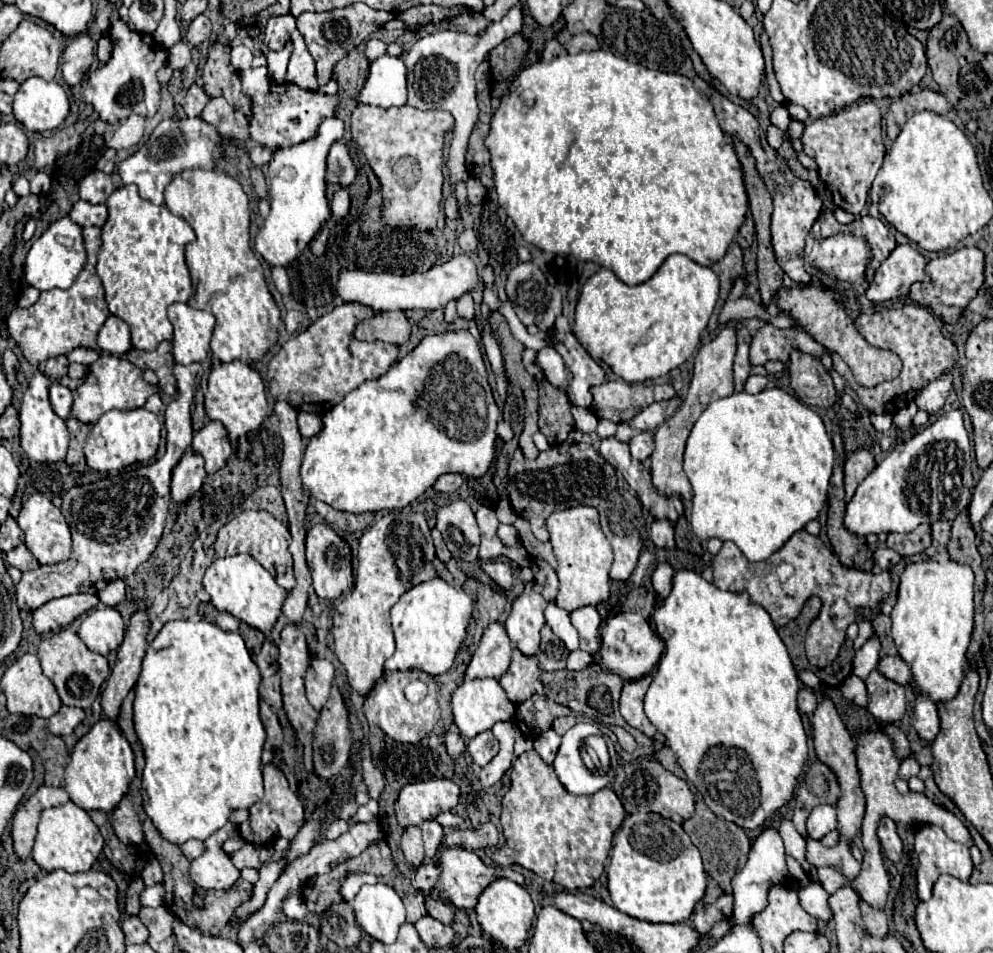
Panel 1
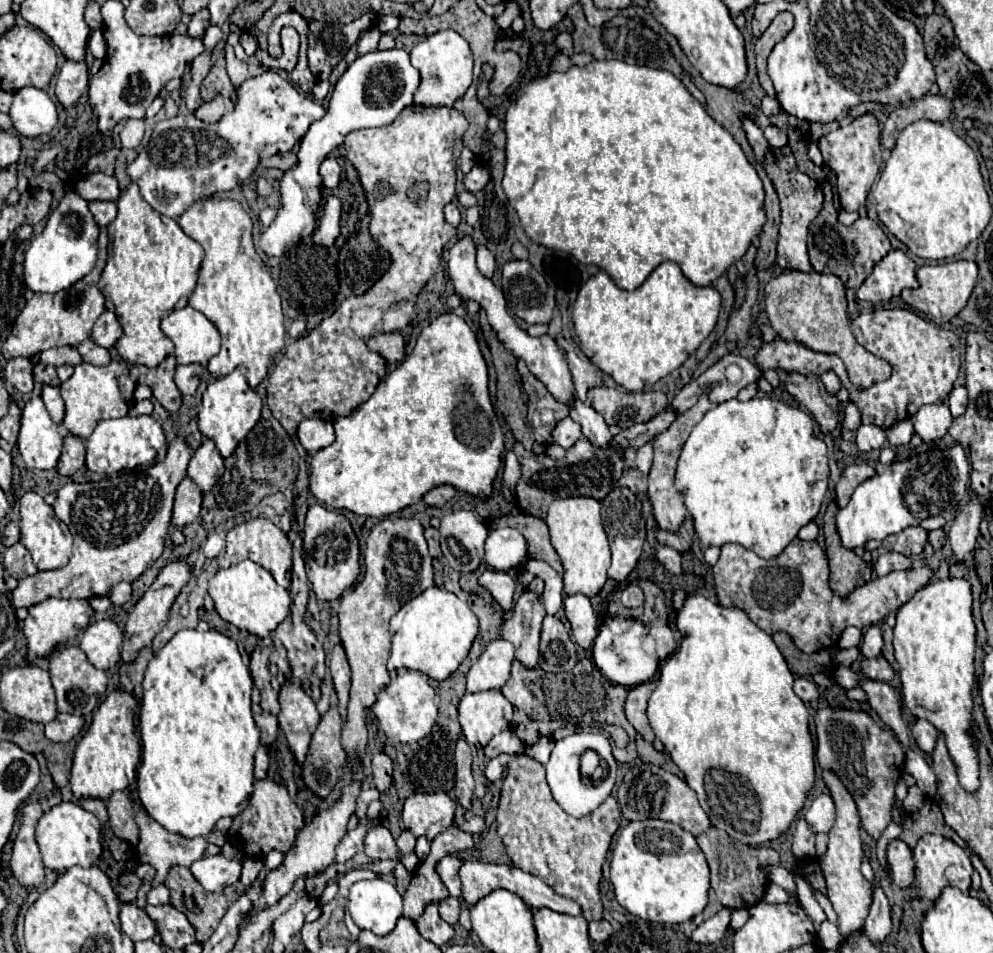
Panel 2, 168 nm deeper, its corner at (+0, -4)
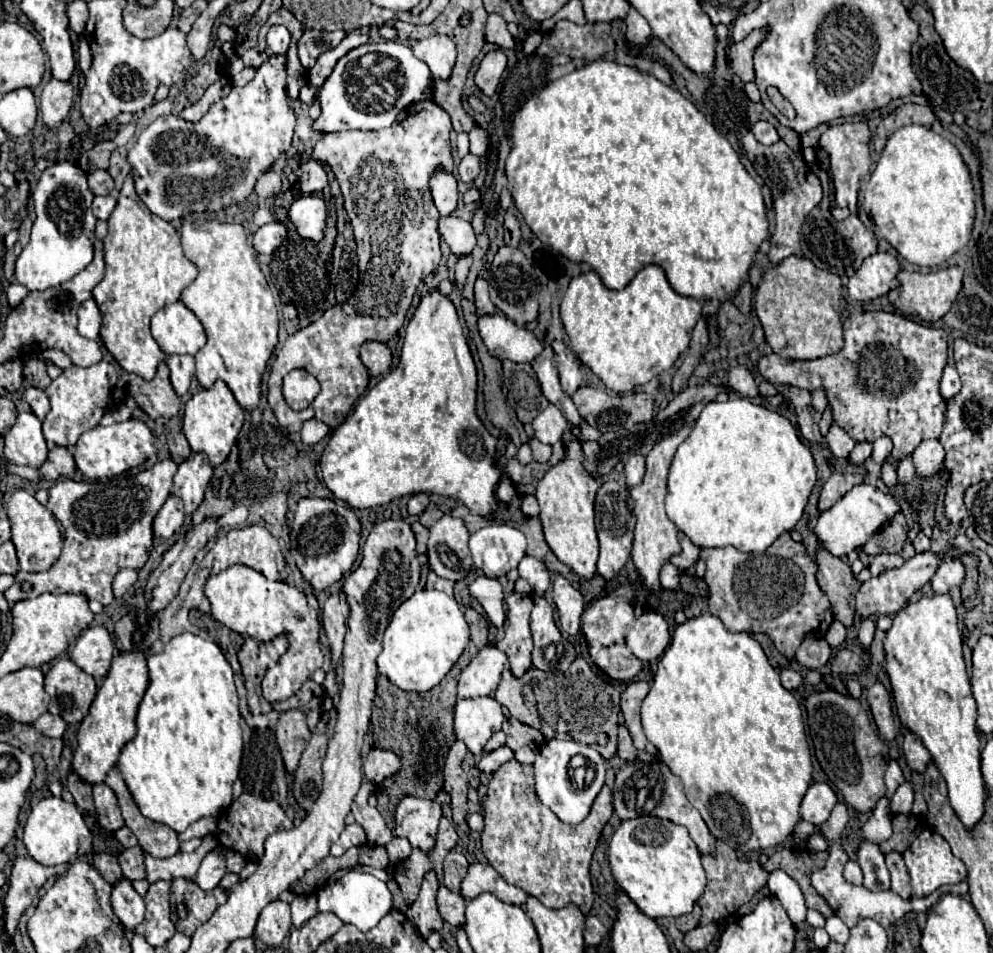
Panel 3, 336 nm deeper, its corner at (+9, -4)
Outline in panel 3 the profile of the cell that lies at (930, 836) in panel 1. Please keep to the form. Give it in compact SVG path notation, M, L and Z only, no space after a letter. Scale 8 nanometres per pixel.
M931 829L921 831L917 835L917 839L911 843L911 847L903 853L903 857L905 857L905 863L907 863L909 875L911 875L913 893L917 897L927 897L929 893L937 891L943 885L955 885L955 883L961 883L961 881L967 879L967 867L951 853L947 841Z

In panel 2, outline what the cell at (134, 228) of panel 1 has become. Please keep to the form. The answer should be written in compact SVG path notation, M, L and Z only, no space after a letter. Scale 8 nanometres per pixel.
M130 183L128 189L122 191L116 205L118 205L118 217L108 225L108 237L110 237L108 263L102 271L98 287L105 297L106 309L116 313L124 329L122 339L116 343L118 353L130 363L156 367L164 357L168 357L174 351L174 343L162 333L160 321L164 313L172 311L182 297L188 299L192 295L196 281L198 281L198 267L200 267L204 251L194 239L190 239L180 229L180 225L174 219L164 217L158 211L154 211L140 195L136 183Z

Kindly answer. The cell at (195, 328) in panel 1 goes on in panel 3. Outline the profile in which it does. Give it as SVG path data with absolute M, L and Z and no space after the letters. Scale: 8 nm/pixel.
M175 301L153 315L151 333L167 355L195 355L205 345L207 339L201 321L181 301Z

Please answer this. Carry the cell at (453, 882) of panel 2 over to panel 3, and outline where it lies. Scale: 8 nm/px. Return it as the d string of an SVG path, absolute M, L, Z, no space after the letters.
M449 851L447 857L445 857L445 863L443 863L443 883L445 883L445 887L449 887L453 893L457 893L461 889L461 881L467 875L467 867L469 867L469 863L461 853Z

